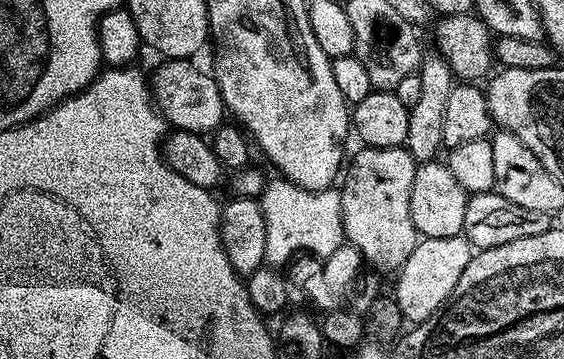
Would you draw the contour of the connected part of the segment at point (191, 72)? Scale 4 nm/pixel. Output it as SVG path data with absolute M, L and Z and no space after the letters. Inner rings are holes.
M189 58L166 59L161 63L165 64L159 65L157 73L151 76L151 91L153 103L162 116L174 129L182 132L216 133L227 116L227 109L212 71L205 69L204 72L199 65L193 64L197 62Z

